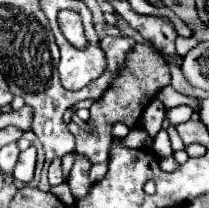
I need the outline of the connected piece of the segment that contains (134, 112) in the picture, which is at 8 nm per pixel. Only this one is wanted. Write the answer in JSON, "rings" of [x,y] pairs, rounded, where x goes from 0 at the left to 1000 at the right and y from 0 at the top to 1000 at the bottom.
{"rings":[[[713,207],[646,216],[608,255],[608,284],[598,284],[598,303],[579,322],[608,322],[608,332],[569,332],[569,351],[550,361],[550,380],[522,409],[522,428],[426,524],[435,534],[426,601],[455,620],[455,639],[416,639],[388,611],[368,611],[359,591],[330,591],[330,630],[368,668],[359,726],[388,736],[388,745],[407,745],[407,755],[426,755],[435,784],[493,784],[493,774],[512,774],[512,755],[522,755],[522,697],[531,697],[531,601],[541,591],[598,591],[617,620],[665,611],[665,572],[675,572],[675,553],[694,534],[694,505],[713,505],[713,486],[742,476],[742,457],[780,418],[799,418],[809,389],[818,389],[818,351],[809,351],[799,293]]]}

